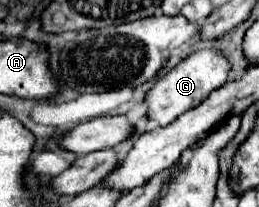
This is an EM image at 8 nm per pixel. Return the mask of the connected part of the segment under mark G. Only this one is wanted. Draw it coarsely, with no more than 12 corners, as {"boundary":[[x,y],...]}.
{"boundary":[[219,49],[191,53],[147,93],[161,127],[227,81]]}

